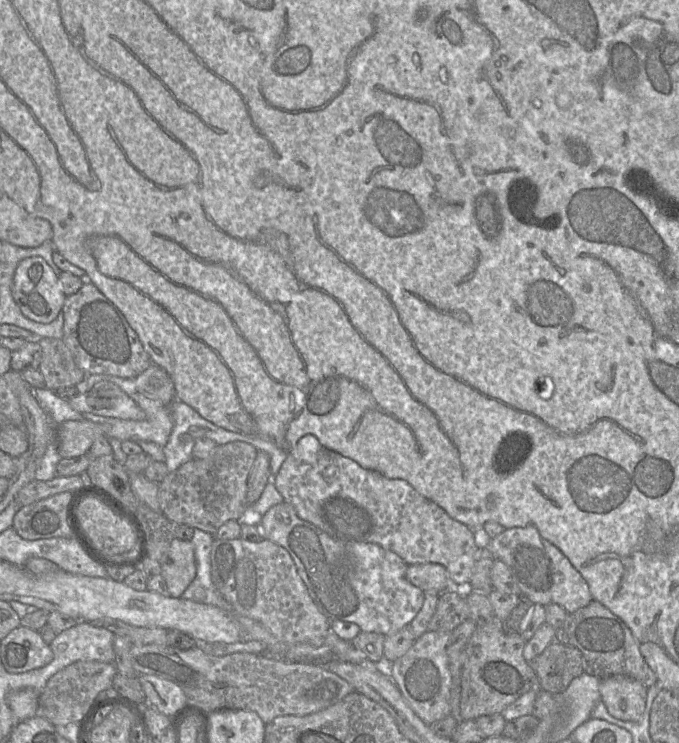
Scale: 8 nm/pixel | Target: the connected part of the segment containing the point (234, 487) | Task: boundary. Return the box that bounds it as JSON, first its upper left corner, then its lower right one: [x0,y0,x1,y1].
[158,441,257,535]

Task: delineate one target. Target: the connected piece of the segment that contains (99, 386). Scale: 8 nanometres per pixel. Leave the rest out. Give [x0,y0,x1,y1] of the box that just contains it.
[68,381,145,421]

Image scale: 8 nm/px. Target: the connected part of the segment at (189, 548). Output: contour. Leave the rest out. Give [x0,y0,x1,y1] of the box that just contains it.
[161,538,196,598]

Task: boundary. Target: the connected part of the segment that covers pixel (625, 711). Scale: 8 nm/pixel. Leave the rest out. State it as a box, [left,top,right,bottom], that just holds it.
[599,675,647,722]

